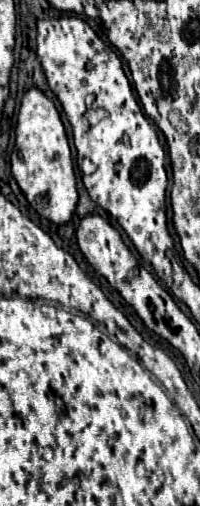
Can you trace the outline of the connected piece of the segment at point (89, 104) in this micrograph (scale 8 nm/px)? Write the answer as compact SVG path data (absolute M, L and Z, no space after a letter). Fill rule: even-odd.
M67 16L67 18L53 18L53 20L39 20L37 22L37 56L41 58L49 88L59 98L71 128L73 128L73 142L77 148L77 164L83 174L83 184L89 196L109 214L113 216L119 226L127 232L131 242L135 244L137 252L145 262L153 266L157 276L167 284L173 286L171 278L171 262L167 258L167 250L173 248L173 236L167 226L167 172L165 172L165 152L155 132L151 120L143 114L133 88L121 68L121 60L113 50L109 50L103 40L93 32L93 28L83 22L81 18ZM107 52L107 60L97 62L97 54ZM123 136L129 136L129 144L123 144Z

